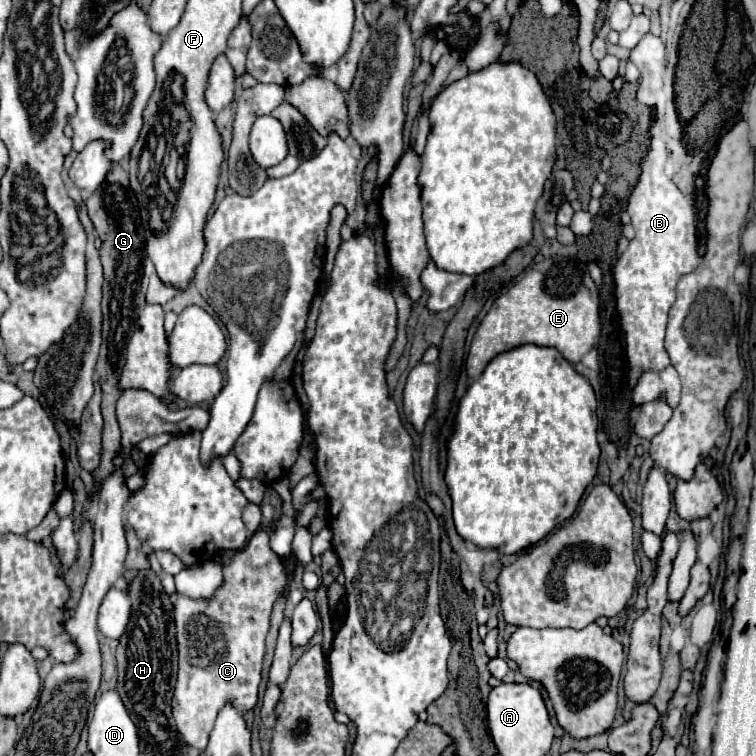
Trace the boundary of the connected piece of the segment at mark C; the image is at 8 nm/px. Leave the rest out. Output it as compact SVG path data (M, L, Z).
M258 529L244 549L234 551L230 565L224 565L224 585L216 589L214 597L208 601L196 601L184 595L176 595L174 601L174 621L176 621L176 641L178 641L178 679L172 697L172 715L176 727L184 741L200 751L206 749L210 731L214 727L218 711L232 701L232 707L246 713L254 709L258 699L258 683L264 657L264 639L270 629L270 613L274 603L286 595L290 589L290 579L286 575L284 561L270 549L270 537L264 529Z

